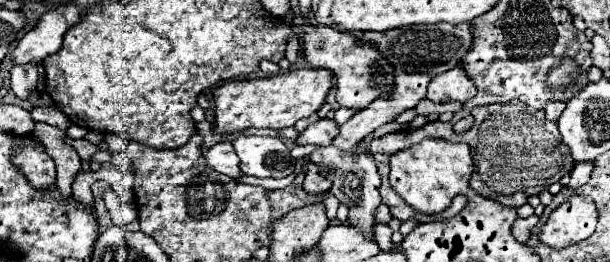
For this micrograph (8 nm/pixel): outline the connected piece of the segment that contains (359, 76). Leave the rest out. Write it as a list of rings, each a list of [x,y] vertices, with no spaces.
[[[301,25],[305,59],[317,69],[329,69],[337,77],[337,103],[349,109],[365,109],[371,99],[379,95],[387,95],[393,85],[393,67],[383,63],[383,57],[375,51],[375,47],[359,47],[359,39],[351,33],[339,33],[331,27],[315,27],[315,25]]]

